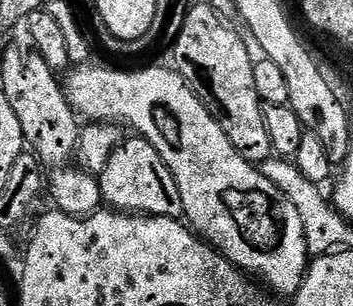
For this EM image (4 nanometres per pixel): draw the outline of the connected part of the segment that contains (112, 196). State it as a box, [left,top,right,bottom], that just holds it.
[99,138,183,217]

